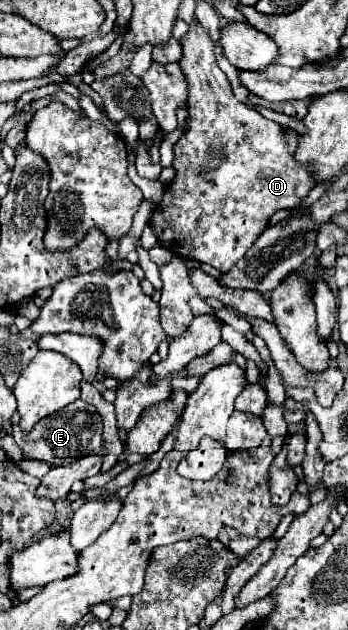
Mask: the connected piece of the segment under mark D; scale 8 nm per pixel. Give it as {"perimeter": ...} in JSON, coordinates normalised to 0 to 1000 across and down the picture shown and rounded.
{"perimeter":[[[572,35],[543,41],[520,73],[526,92],[514,102],[532,108],[532,121],[543,121],[543,206],[497,232],[497,267],[509,270],[509,279],[474,298],[468,317],[434,340],[434,356],[463,390],[509,406],[520,403],[526,410],[595,416],[647,435],[756,371],[761,356],[790,333],[859,327],[911,289],[888,263],[865,260],[842,244],[830,244],[819,203],[756,187],[744,178],[710,171],[670,152],[652,121],[618,102],[612,67]]]}

